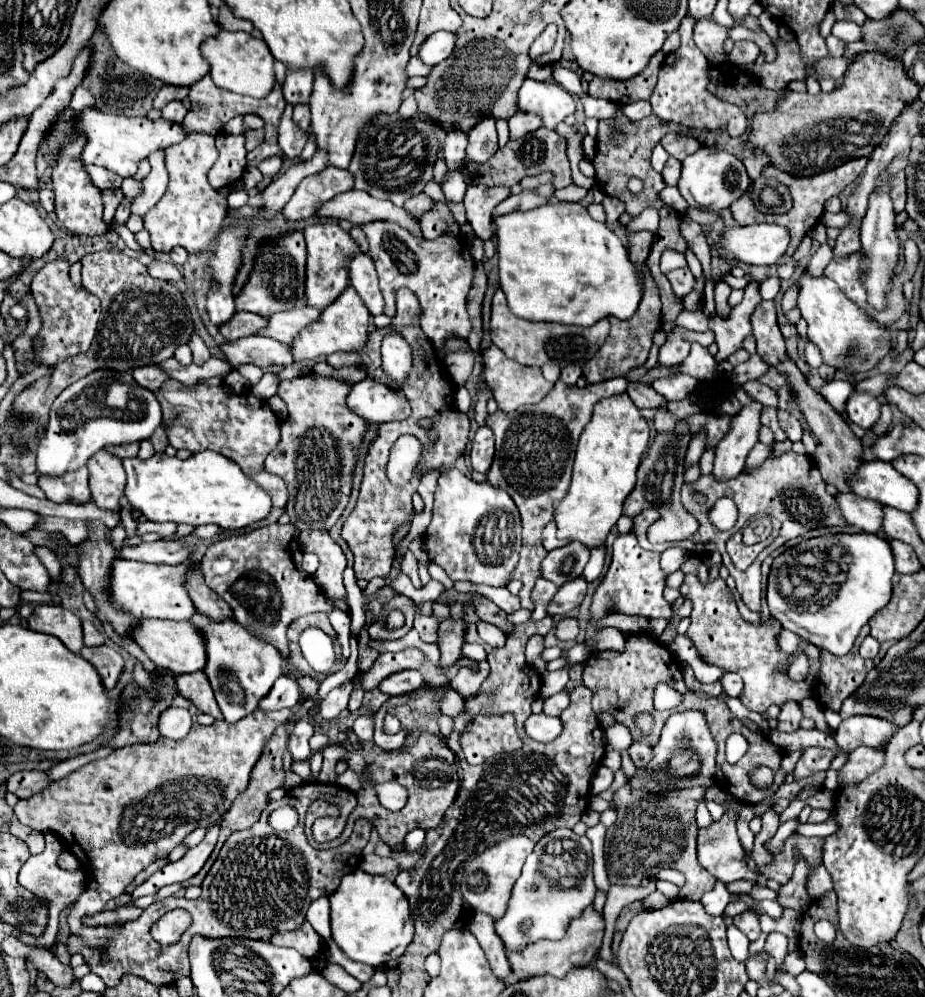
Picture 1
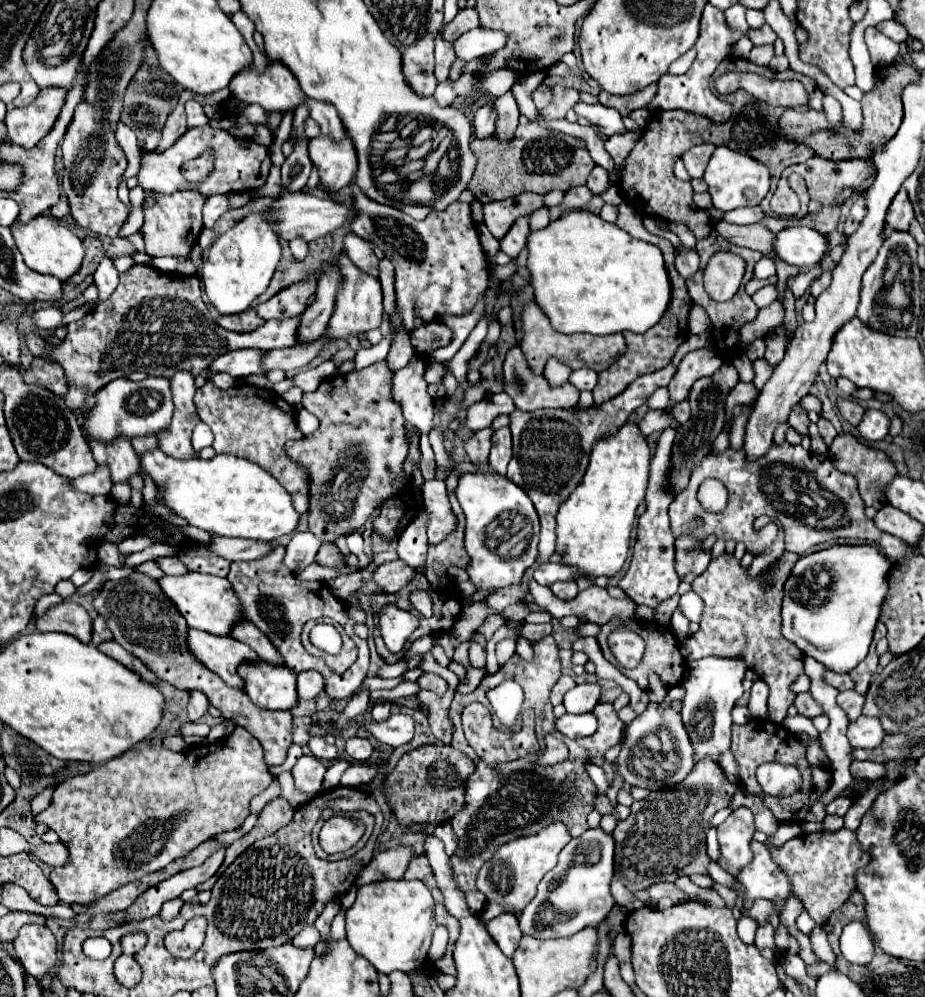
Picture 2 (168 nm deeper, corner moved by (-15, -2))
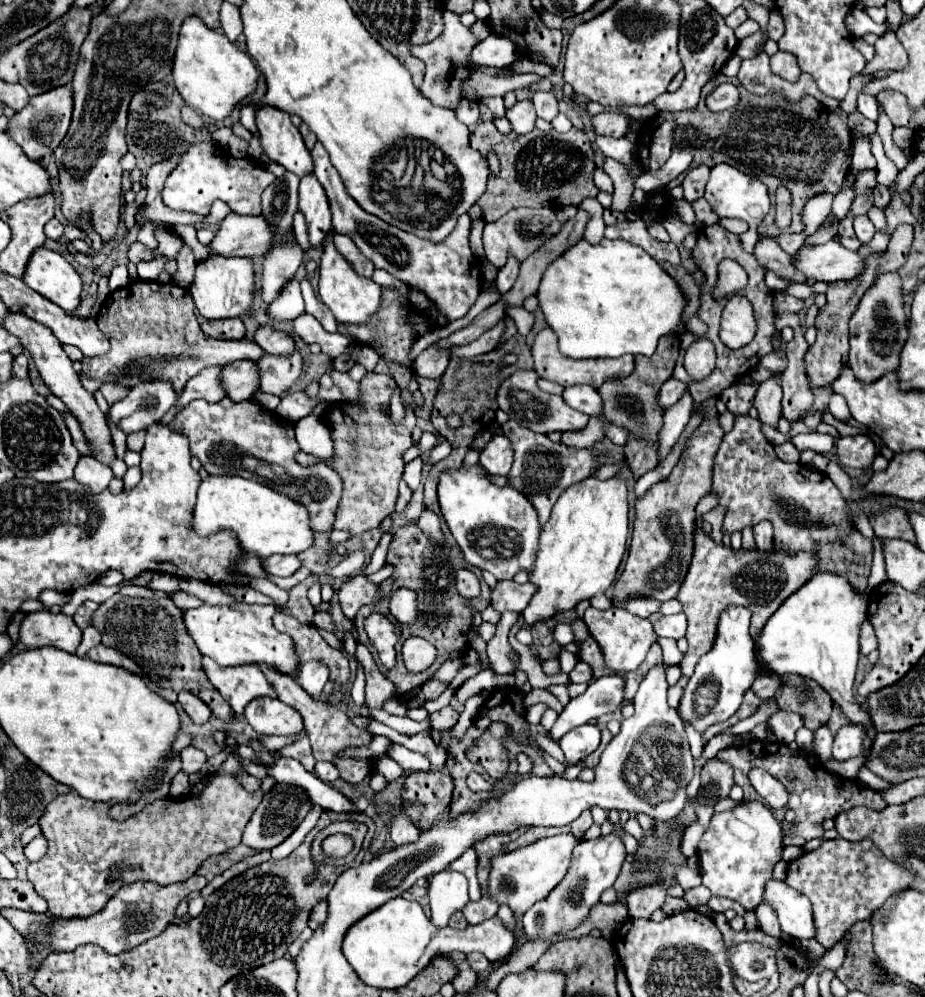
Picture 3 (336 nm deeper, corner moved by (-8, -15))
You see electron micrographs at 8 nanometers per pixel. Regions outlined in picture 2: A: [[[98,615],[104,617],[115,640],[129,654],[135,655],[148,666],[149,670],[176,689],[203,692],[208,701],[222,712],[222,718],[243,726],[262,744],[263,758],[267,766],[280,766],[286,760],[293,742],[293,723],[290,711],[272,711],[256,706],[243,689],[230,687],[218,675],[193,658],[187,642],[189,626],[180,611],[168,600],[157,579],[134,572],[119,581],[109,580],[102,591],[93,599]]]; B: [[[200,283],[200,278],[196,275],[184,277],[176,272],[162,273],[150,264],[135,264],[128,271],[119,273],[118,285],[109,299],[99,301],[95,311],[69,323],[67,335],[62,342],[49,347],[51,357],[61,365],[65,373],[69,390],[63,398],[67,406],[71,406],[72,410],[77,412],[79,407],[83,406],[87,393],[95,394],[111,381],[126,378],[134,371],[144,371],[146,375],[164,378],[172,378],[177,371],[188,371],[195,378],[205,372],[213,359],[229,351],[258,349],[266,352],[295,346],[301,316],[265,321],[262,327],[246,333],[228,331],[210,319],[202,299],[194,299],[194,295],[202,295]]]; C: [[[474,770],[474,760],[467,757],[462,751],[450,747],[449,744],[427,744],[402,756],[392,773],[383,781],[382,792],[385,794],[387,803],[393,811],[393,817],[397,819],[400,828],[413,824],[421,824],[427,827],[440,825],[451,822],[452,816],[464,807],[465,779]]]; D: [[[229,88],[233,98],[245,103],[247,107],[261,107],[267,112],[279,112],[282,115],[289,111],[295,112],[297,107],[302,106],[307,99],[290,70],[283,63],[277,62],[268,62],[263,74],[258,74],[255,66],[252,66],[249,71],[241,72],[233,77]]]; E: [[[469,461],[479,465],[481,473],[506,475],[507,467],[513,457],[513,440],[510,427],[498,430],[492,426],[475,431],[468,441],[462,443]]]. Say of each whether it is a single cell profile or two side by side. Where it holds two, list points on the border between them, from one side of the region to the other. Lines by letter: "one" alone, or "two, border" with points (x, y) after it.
A: one
B: one
C: one
D: one
E: two, border (495, 430), (490, 439), (488, 453), (488, 466), (493, 471)

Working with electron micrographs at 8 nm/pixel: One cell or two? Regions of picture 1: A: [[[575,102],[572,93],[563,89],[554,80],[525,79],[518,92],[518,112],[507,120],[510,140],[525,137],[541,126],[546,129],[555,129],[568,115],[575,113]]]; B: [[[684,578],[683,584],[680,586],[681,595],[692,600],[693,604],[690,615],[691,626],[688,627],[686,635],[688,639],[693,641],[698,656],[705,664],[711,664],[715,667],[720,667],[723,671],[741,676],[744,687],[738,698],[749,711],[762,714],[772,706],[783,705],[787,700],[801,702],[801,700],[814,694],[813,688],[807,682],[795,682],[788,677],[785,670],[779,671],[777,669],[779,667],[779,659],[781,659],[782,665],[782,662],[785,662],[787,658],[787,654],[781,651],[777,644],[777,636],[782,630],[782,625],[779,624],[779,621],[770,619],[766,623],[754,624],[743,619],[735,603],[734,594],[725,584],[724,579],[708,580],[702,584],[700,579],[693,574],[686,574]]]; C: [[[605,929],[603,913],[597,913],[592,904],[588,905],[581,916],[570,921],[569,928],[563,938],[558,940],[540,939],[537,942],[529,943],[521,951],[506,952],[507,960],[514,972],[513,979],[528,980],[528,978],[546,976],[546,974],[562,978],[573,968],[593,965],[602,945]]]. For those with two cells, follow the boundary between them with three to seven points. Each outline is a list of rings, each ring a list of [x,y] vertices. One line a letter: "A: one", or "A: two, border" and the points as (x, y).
A: two, border (518, 112), (535, 113), (541, 119), (542, 125)
B: one
C: one

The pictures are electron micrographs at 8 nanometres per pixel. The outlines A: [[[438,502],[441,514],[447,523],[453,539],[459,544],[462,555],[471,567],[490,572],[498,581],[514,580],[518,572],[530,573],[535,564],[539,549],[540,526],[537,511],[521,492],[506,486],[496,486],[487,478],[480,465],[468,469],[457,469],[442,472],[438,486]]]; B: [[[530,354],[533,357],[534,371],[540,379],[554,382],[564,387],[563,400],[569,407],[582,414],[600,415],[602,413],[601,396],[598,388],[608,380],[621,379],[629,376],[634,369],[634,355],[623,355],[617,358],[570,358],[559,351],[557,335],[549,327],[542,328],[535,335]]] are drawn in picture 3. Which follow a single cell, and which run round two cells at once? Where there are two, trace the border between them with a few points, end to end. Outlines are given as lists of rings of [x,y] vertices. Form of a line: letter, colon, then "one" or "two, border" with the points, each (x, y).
A: one
B: two, border (564, 387), (574, 384), (588, 384), (593, 385), (597, 389)

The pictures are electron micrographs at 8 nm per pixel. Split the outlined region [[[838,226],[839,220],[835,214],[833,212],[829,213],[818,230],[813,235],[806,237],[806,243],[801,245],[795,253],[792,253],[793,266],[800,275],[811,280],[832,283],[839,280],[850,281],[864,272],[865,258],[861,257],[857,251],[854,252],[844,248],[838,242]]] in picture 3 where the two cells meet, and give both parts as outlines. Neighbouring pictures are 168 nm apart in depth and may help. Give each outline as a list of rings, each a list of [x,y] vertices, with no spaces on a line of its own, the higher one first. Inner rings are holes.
[[[833,212],[827,215],[825,221],[820,224],[817,231],[813,235],[806,237],[806,243],[808,245],[823,244],[833,239],[838,239],[837,229],[839,226],[839,220],[836,218]]]
[[[837,239],[817,245],[804,243],[792,253],[792,261],[800,275],[827,283],[850,281],[864,272],[865,264],[865,258],[844,248]]]

